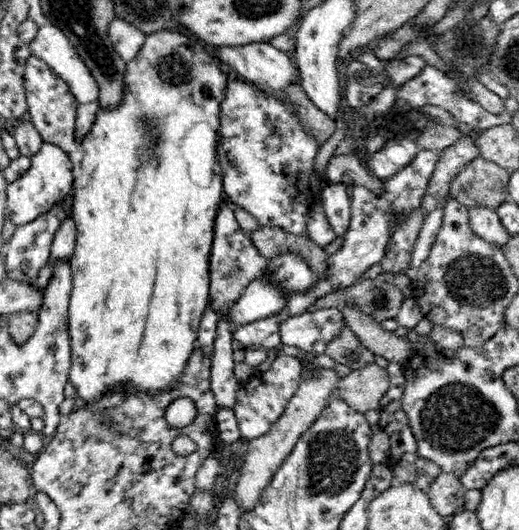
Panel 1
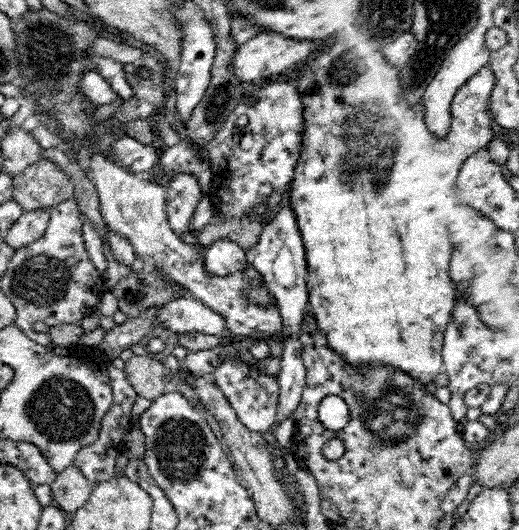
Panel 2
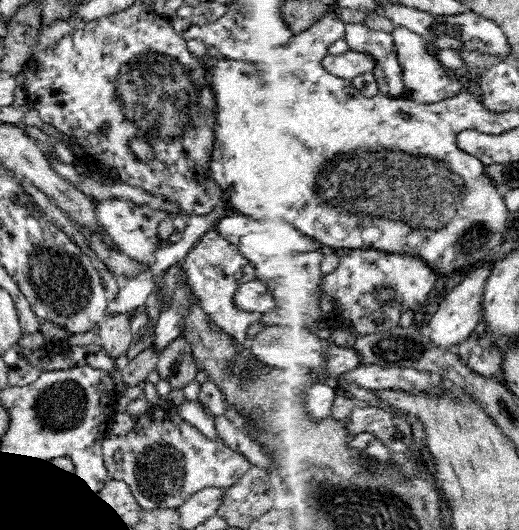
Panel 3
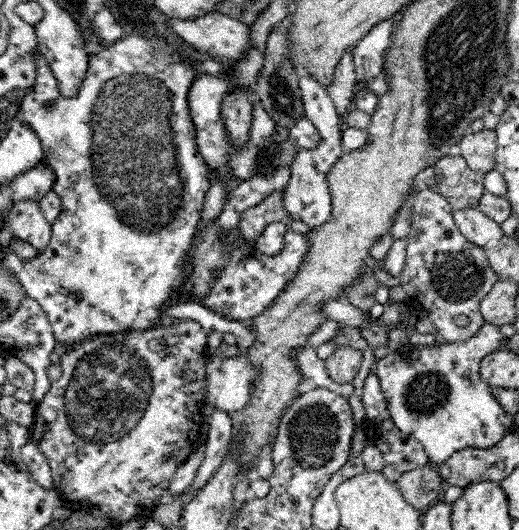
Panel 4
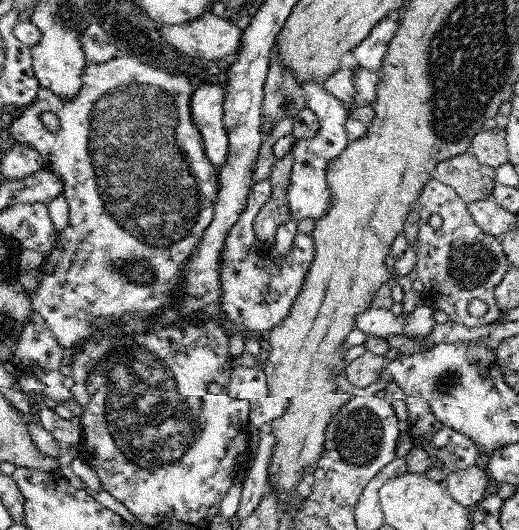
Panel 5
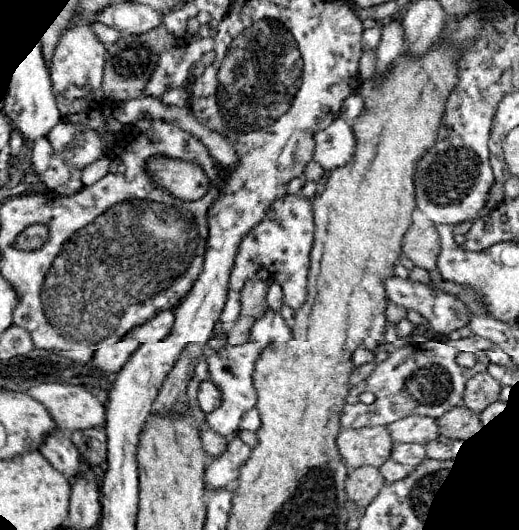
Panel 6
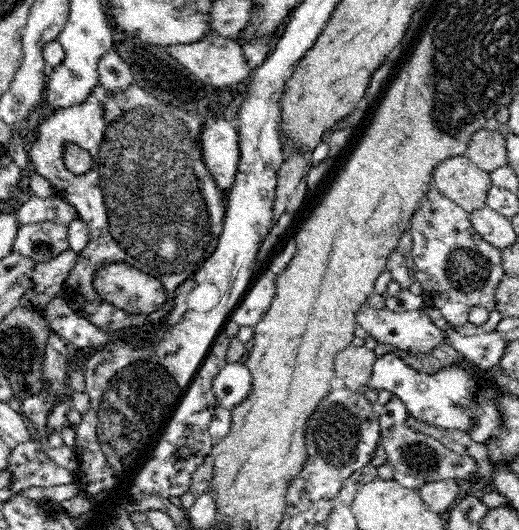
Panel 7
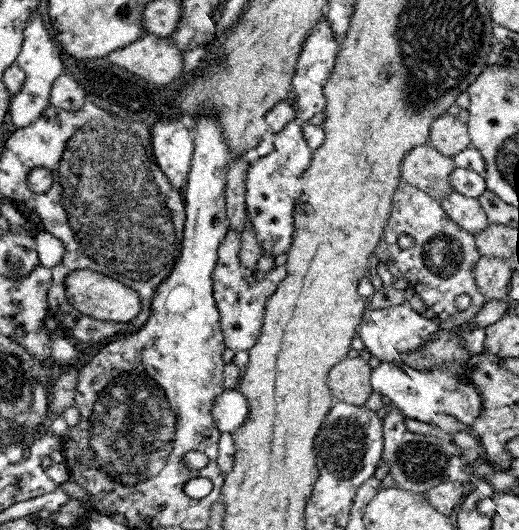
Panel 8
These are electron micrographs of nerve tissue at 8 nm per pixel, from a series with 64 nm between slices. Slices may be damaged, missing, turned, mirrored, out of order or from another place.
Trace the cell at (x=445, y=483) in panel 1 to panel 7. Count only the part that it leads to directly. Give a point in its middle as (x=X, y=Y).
(x=440, y=496)

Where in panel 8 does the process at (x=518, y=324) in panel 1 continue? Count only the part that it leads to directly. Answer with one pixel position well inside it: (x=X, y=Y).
(x=493, y=276)

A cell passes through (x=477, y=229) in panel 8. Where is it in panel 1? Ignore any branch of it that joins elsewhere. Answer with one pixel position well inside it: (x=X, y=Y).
(x=485, y=222)

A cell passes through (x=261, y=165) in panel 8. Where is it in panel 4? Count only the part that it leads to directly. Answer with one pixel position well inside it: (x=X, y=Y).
(x=305, y=198)

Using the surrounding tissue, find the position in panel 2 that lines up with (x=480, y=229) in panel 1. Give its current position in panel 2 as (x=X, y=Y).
(x=39, y=228)

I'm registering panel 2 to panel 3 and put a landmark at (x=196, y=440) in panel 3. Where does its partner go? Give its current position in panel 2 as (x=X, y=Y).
(x=82, y=255)

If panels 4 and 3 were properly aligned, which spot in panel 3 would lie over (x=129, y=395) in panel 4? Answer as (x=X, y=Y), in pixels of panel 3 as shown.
(x=152, y=118)

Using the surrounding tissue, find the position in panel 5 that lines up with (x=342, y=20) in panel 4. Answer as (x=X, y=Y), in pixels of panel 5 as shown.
(x=345, y=18)

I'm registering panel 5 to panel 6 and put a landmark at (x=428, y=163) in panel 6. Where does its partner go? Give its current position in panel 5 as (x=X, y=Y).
(x=337, y=433)

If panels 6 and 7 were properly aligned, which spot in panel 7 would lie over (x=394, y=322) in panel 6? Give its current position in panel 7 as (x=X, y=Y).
(x=381, y=289)

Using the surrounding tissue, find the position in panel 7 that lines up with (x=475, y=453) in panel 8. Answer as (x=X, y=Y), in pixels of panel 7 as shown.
(x=480, y=473)

